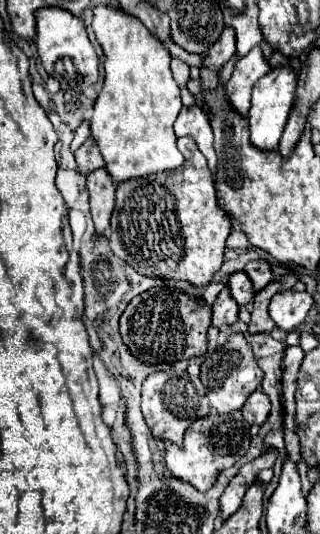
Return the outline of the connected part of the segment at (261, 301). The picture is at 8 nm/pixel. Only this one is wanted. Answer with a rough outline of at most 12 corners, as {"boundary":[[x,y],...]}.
{"boundary":[[284,275],[280,283],[270,283],[252,301],[248,331],[270,333],[274,321],[268,303],[276,293],[292,289],[298,279]]}

